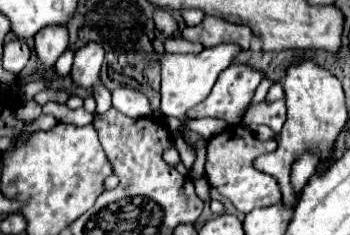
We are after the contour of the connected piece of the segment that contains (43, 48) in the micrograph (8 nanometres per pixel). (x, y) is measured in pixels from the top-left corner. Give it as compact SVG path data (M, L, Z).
M44 27L34 37L34 53L40 61L42 75L46 75L58 61L58 57L68 49L68 29L66 27Z

